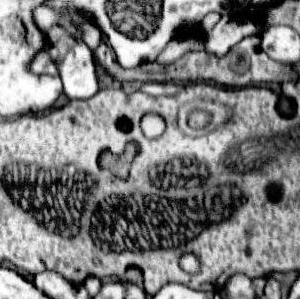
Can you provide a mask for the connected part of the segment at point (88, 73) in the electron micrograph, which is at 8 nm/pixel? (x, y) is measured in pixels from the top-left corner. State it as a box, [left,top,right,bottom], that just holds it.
[44,27,98,99]

